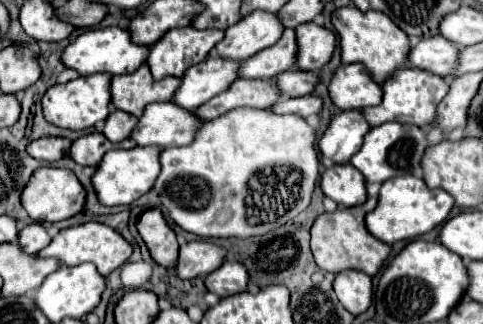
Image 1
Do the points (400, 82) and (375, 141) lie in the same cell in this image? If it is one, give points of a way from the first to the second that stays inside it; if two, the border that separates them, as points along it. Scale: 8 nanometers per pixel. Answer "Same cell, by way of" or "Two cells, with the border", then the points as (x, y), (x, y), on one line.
Two cells, with the border (372, 128), (379, 125), (383, 125), (384, 122), (403, 122), (404, 124), (417, 125), (417, 127), (427, 129)

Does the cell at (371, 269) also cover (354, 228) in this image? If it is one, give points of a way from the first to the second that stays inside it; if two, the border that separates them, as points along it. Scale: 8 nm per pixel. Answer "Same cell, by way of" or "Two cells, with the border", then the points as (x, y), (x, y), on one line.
Same cell, by way of (356, 252)

